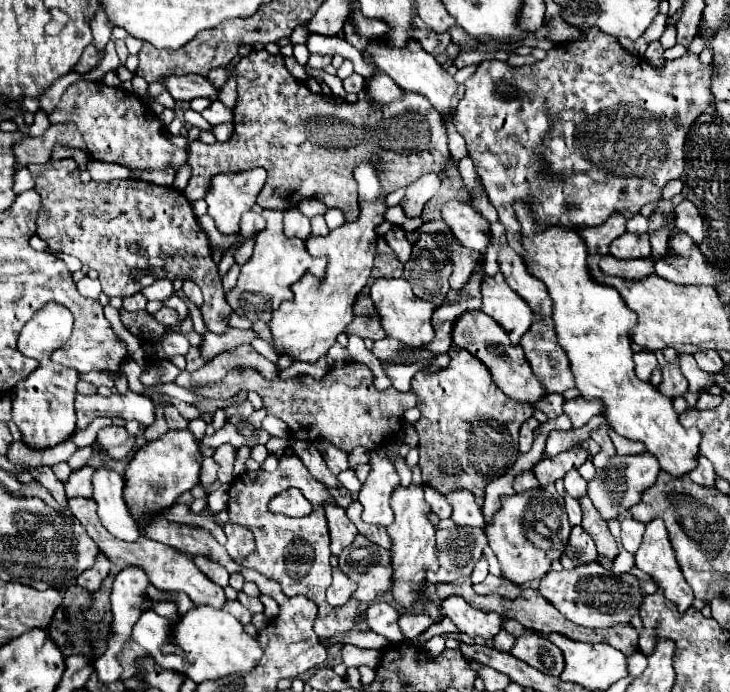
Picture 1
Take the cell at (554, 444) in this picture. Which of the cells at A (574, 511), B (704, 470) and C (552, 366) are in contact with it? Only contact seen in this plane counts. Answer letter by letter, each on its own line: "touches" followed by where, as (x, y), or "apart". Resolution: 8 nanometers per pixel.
A: apart
B: apart
C: apart

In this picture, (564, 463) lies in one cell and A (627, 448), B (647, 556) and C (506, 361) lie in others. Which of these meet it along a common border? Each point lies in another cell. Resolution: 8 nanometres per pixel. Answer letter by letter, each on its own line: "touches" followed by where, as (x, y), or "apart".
A: apart
B: apart
C: apart

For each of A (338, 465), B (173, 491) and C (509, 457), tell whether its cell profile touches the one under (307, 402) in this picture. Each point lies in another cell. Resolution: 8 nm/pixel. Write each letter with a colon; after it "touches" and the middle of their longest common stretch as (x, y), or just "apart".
A: touches (337, 447)
B: apart
C: touches (415, 396)

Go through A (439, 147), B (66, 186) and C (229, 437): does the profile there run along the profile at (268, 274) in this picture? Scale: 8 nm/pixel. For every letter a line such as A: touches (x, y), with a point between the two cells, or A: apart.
A: touches (273, 209)
B: touches (228, 303)
C: apart

